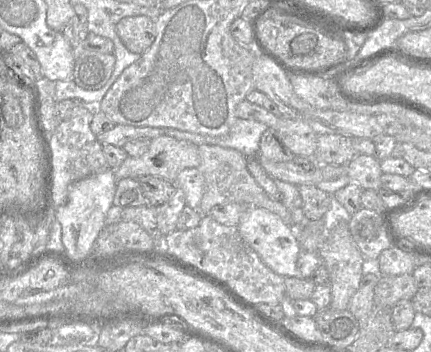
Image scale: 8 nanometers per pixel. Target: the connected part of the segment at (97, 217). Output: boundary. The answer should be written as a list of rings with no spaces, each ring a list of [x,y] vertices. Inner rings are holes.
[[[110,168],[69,186],[67,201],[56,209],[55,219],[62,228],[64,256],[70,265],[75,266],[90,259],[96,238],[104,227],[108,211],[113,205],[115,191],[116,178],[114,170]]]

